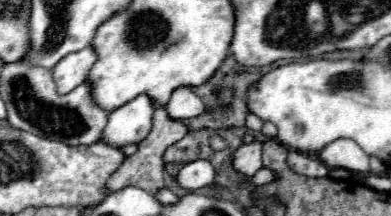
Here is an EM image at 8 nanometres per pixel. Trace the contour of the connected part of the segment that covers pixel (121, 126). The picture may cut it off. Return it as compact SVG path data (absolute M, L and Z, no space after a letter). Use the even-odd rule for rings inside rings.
M138 95L134 101L114 109L108 115L108 125L100 141L116 149L128 143L140 143L150 133L154 109L154 103L146 95Z

